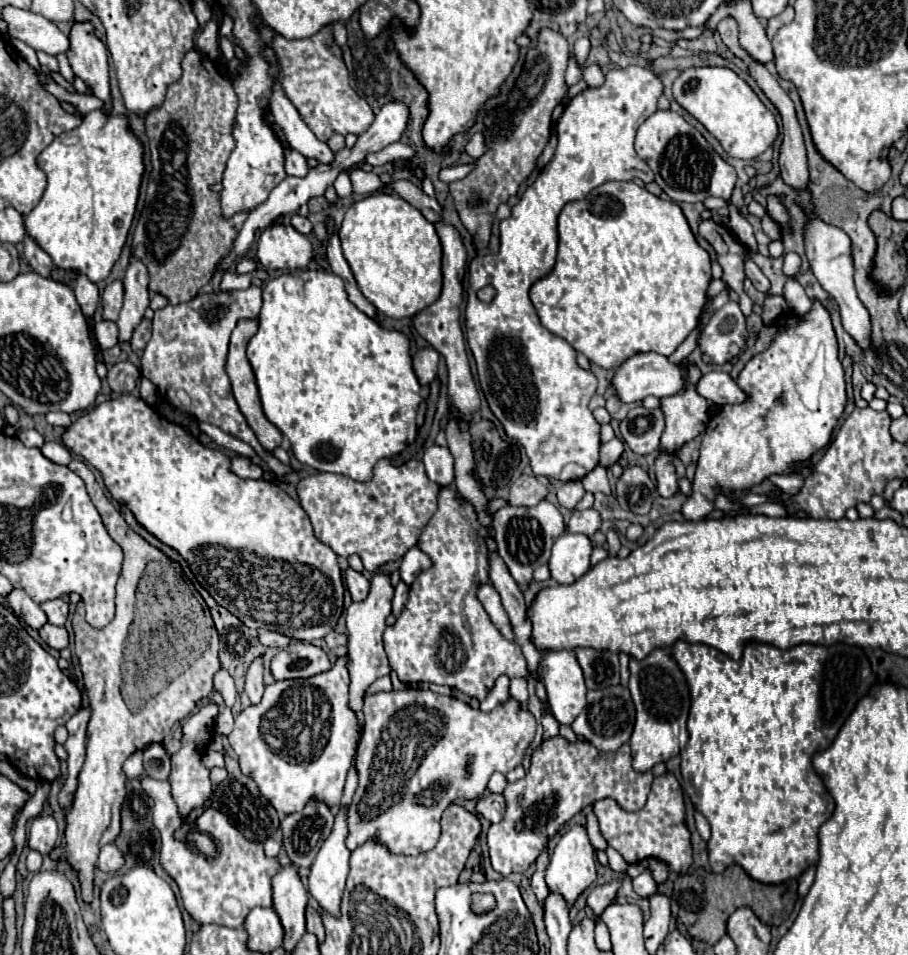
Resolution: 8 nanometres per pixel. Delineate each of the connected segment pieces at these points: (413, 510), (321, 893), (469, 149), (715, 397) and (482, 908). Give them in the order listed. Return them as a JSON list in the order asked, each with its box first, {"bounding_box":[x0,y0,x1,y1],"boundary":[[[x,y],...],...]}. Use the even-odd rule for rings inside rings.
[{"bounding_box":[298,459,440,571],"boundary":[[[388,459],[374,465],[370,481],[354,481],[336,473],[314,473],[298,483],[302,509],[308,513],[316,537],[336,555],[360,555],[366,571],[376,571],[388,561],[400,559],[418,543],[418,537],[436,511],[440,487],[426,477],[416,459],[394,467]]]},{"bounding_box":[310,765,358,915],"boundary":[[[352,765],[350,773],[348,773],[348,779],[346,779],[346,787],[344,787],[344,797],[342,797],[342,807],[340,807],[340,813],[336,815],[336,823],[334,823],[334,829],[330,833],[330,837],[324,841],[314,865],[310,867],[310,895],[320,903],[320,907],[324,911],[328,911],[330,915],[336,915],[340,913],[340,897],[342,897],[342,891],[344,891],[344,885],[346,885],[346,875],[348,875],[348,859],[350,859],[350,851],[346,849],[344,845],[344,837],[346,837],[346,805],[350,805],[352,801],[352,795],[356,791],[356,785],[358,785],[358,775],[356,775],[356,769]]]},{"bounding_box":[466,133,488,159],"boundary":[[[474,133],[472,139],[466,143],[466,153],[468,153],[472,159],[478,159],[478,157],[482,157],[486,151],[488,151],[488,145],[486,145],[484,135],[482,135],[482,133]]]},{"bounding_box":[696,371,746,407],"boundary":[[[712,371],[712,373],[702,375],[696,385],[696,391],[708,403],[714,403],[720,407],[726,403],[742,403],[746,399],[746,395],[736,385],[736,381],[724,371]]]},{"bounding_box":[474,895,494,913],"boundary":[[[474,895],[474,909],[478,913],[486,913],[490,909],[494,909],[494,897],[492,895]]]}]

